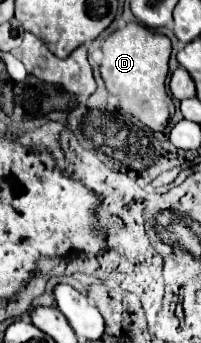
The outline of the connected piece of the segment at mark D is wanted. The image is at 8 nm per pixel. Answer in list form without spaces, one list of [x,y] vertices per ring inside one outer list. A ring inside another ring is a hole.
[[[138,22],[126,24],[122,30],[112,32],[102,46],[100,74],[110,94],[118,96],[120,108],[136,116],[152,130],[164,130],[174,114],[174,102],[166,94],[166,76],[170,60],[170,38],[158,34]]]

